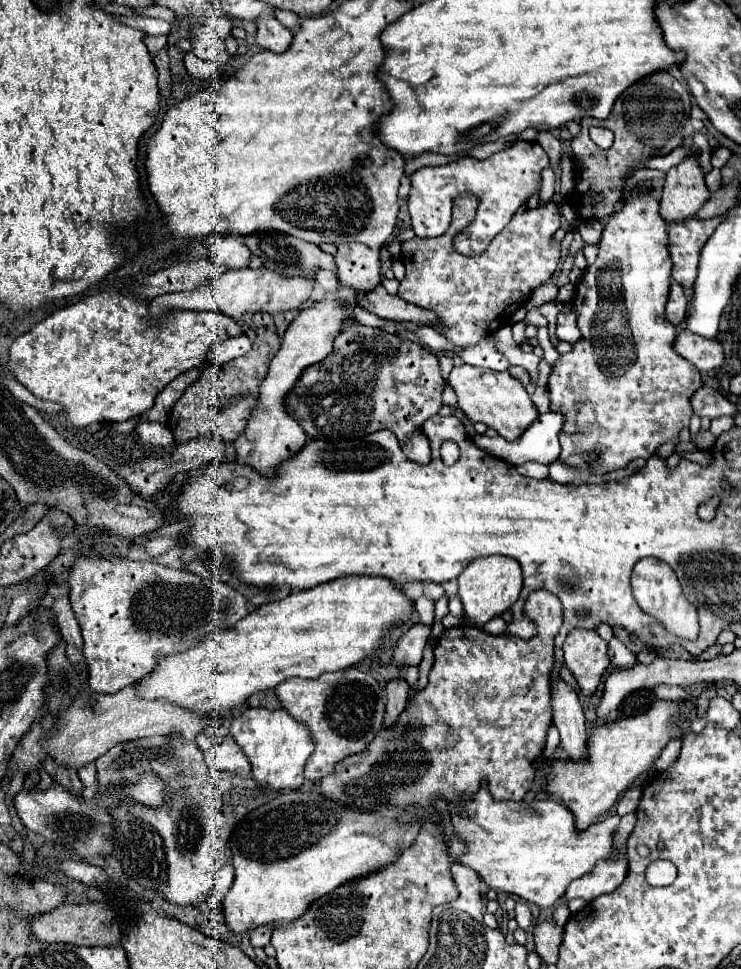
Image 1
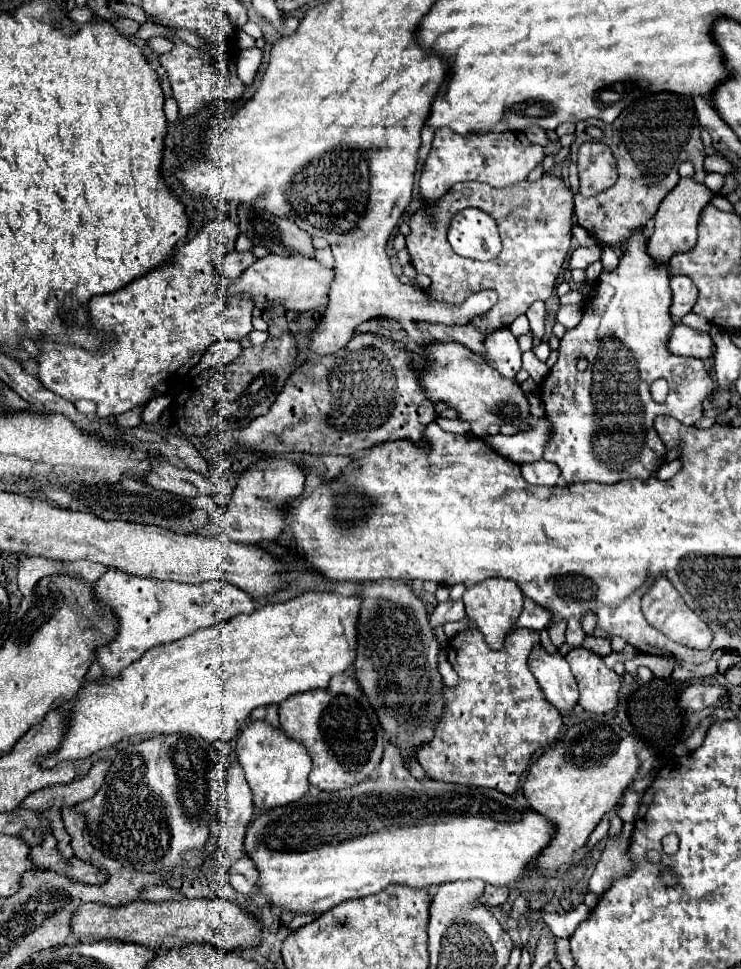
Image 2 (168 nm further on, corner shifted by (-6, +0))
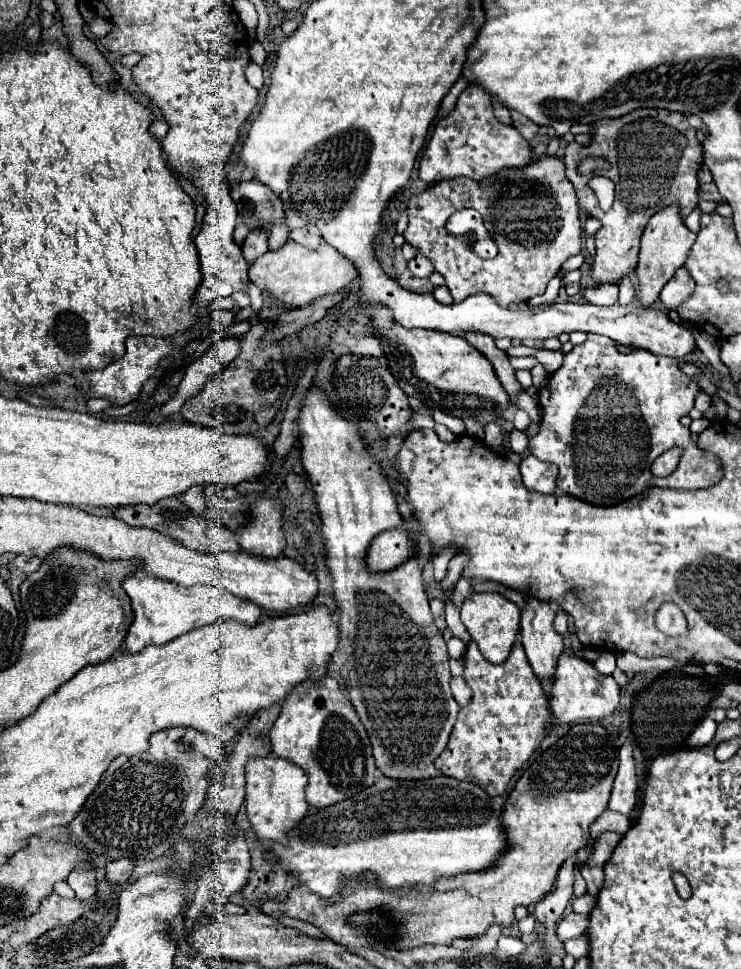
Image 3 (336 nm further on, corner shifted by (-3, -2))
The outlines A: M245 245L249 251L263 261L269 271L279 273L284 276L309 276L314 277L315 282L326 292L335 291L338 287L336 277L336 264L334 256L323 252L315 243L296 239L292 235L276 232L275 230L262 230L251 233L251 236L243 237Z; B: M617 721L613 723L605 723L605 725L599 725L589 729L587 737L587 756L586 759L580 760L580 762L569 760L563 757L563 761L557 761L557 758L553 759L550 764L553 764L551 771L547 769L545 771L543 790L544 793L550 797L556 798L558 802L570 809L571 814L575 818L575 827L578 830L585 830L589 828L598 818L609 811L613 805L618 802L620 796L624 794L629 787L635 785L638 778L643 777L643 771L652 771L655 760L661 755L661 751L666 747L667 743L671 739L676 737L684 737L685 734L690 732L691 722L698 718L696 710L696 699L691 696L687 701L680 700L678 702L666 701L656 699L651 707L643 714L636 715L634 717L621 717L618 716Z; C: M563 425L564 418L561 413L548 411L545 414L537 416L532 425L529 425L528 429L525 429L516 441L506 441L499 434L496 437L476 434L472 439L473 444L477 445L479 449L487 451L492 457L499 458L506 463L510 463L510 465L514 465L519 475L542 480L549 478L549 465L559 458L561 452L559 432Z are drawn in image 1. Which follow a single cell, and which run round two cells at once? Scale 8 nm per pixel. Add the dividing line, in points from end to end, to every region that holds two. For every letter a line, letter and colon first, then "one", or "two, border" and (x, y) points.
A: two, border (334, 273), (330, 269), (320, 269), (314, 276)
B: one
C: two, border (548, 466), (541, 462), (529, 461), (516, 467)

